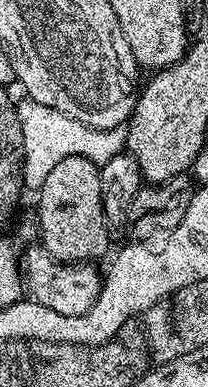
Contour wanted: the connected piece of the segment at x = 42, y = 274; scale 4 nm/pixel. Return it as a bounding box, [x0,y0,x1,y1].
[20,244,103,316]

